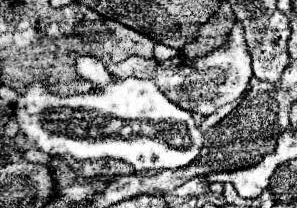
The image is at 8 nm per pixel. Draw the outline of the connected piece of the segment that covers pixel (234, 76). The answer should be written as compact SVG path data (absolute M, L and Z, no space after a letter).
M236 22L232 32L228 34L226 46L220 50L214 50L206 58L188 60L182 54L178 54L176 58L170 58L166 62L158 62L154 58L132 56L132 58L126 58L124 62L106 66L106 70L110 72L110 76L114 80L128 78L128 76L152 78L158 84L158 88L164 92L164 96L168 96L180 108L184 108L188 112L198 112L198 114L210 116L220 106L232 102L244 94L244 90L252 78L250 64L252 64L252 58L248 58L248 46L244 46L244 34L240 32L238 22Z

